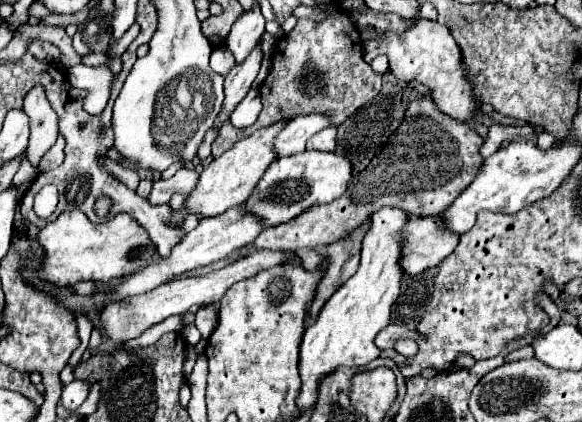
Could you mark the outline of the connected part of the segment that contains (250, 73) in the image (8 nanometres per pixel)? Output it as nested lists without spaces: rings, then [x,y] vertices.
[[[257,43],[257,47],[245,57],[245,61],[235,63],[235,67],[225,77],[225,101],[223,101],[223,109],[219,113],[219,121],[215,123],[217,129],[225,119],[229,119],[231,111],[247,95],[253,79],[257,77],[259,67],[261,67],[261,59],[263,59],[263,51],[261,51],[261,43]]]

